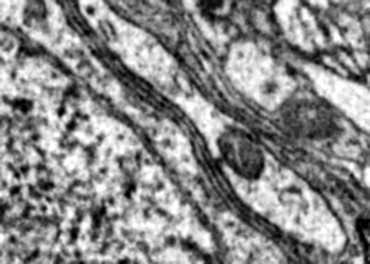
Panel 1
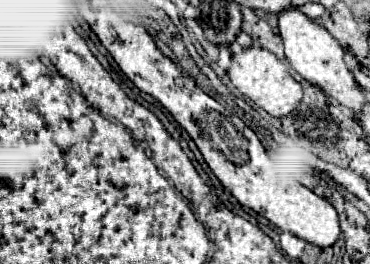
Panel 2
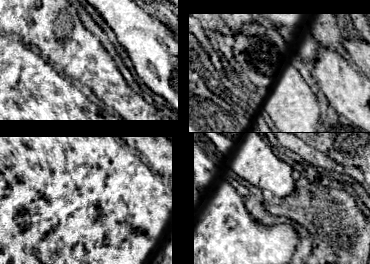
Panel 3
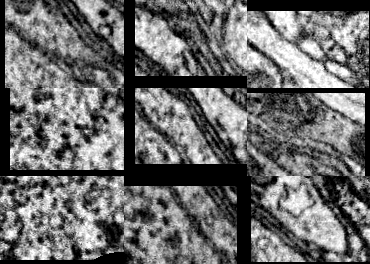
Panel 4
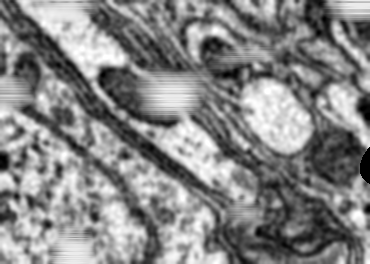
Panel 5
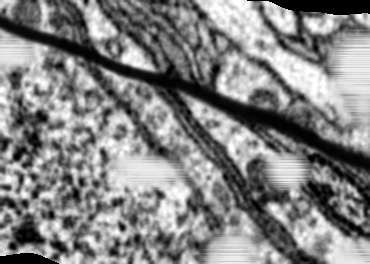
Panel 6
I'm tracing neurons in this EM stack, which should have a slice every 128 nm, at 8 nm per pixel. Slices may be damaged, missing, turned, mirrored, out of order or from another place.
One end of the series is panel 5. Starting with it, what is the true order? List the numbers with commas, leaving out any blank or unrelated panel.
5, 3, 2, 1, 4, 6

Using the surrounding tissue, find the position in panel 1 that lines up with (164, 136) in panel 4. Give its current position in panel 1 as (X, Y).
(158, 151)

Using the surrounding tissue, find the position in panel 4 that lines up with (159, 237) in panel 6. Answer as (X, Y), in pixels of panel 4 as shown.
(152, 243)

